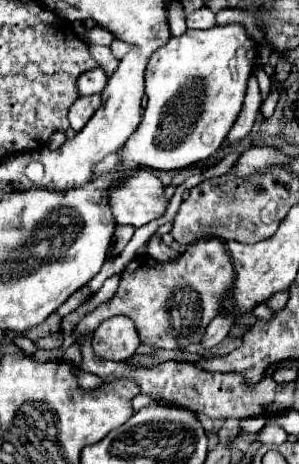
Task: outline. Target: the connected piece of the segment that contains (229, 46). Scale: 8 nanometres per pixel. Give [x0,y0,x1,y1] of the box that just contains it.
[121,25,257,171]

